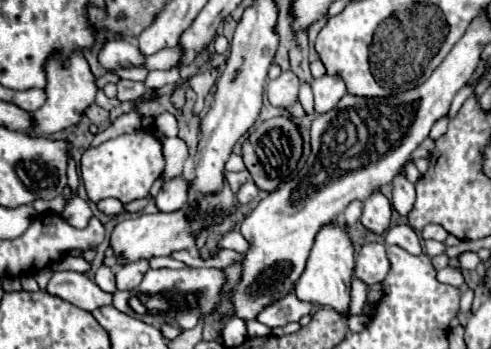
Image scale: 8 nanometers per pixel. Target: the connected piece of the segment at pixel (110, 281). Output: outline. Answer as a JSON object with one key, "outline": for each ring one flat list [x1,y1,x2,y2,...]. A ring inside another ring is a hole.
{"outline":[[100,267,100,269,96,271,96,275,94,275,94,283,96,283,102,291,106,291,106,293,116,291,114,273,112,273,112,269,108,269,108,267]]}

